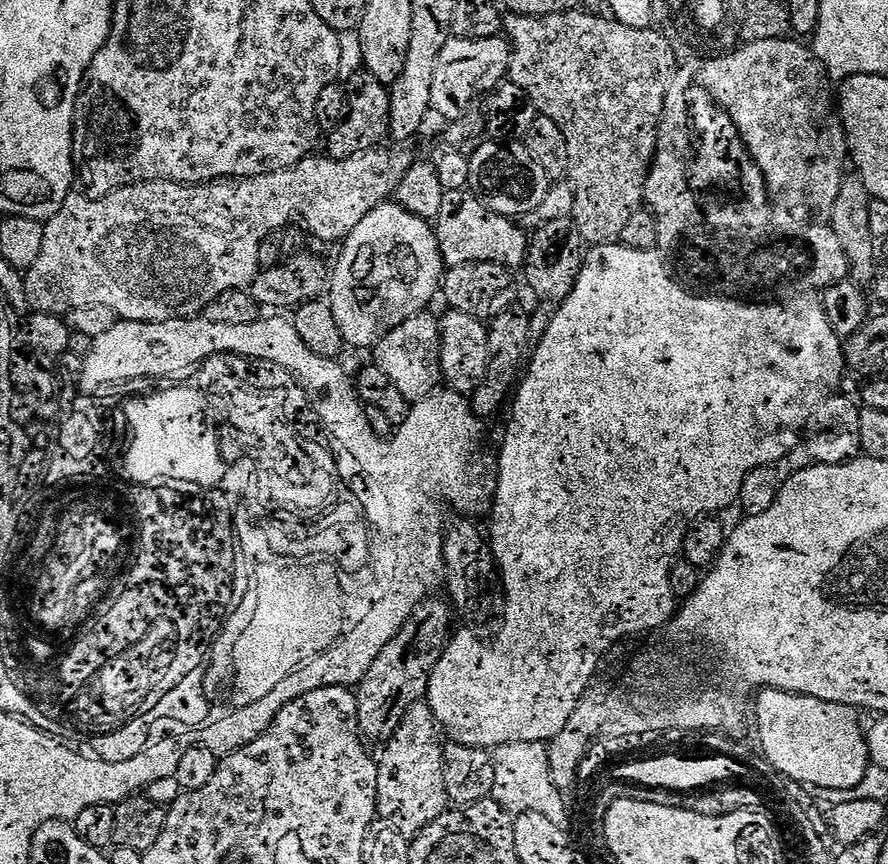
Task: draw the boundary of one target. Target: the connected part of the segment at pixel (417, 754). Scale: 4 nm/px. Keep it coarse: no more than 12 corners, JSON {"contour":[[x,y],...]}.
{"contour":[[410,706],[378,763],[376,814],[409,838],[450,808],[445,741]]}

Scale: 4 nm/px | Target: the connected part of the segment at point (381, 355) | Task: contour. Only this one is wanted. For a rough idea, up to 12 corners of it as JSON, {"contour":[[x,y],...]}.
{"contour":[[406,318],[374,362],[410,402],[437,391],[440,320]]}

